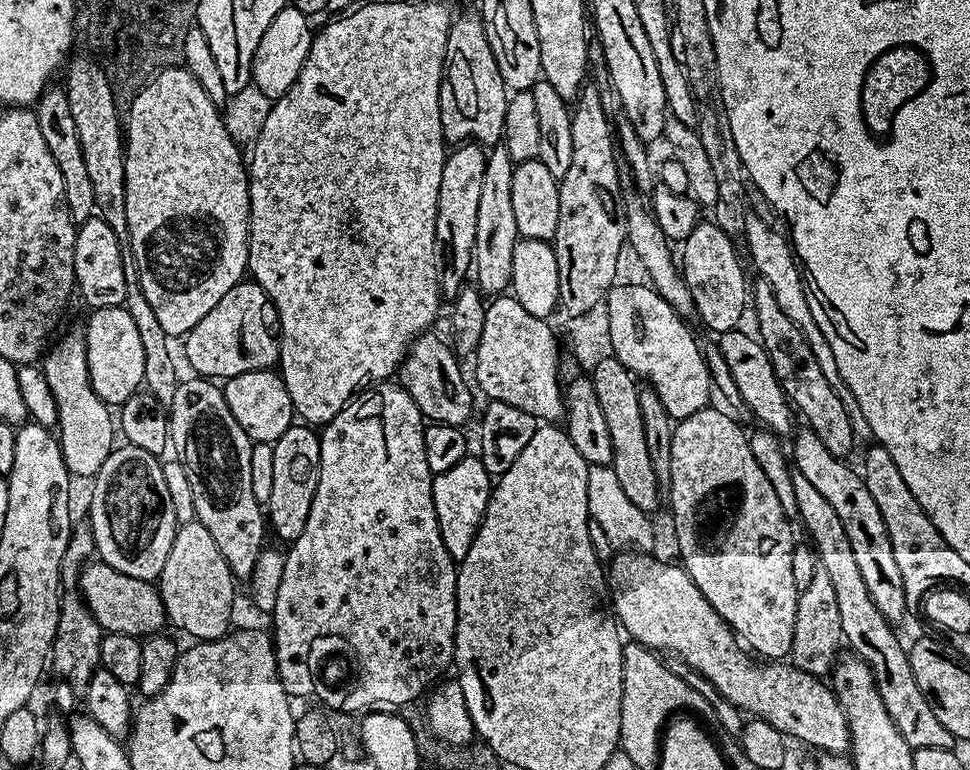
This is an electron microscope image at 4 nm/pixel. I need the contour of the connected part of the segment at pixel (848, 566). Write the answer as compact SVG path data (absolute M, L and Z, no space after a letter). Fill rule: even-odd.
M793 471L794 502L798 502L796 516L808 527L807 539L814 549L819 567L830 574L830 582L838 598L838 610L842 617L844 640L853 653L870 666L874 674L874 682L878 686L878 694L882 694L882 702L902 738L913 750L918 748L952 748L954 738L942 722L934 714L930 702L918 690L918 682L914 682L914 670L910 670L908 648L900 645L896 637L893 621L888 620L870 598L870 590L866 588L866 581L858 570L858 562L854 559L854 550L850 547L850 538L846 538L846 530L842 530L842 521L838 514L822 494L809 482L802 478L802 474Z

